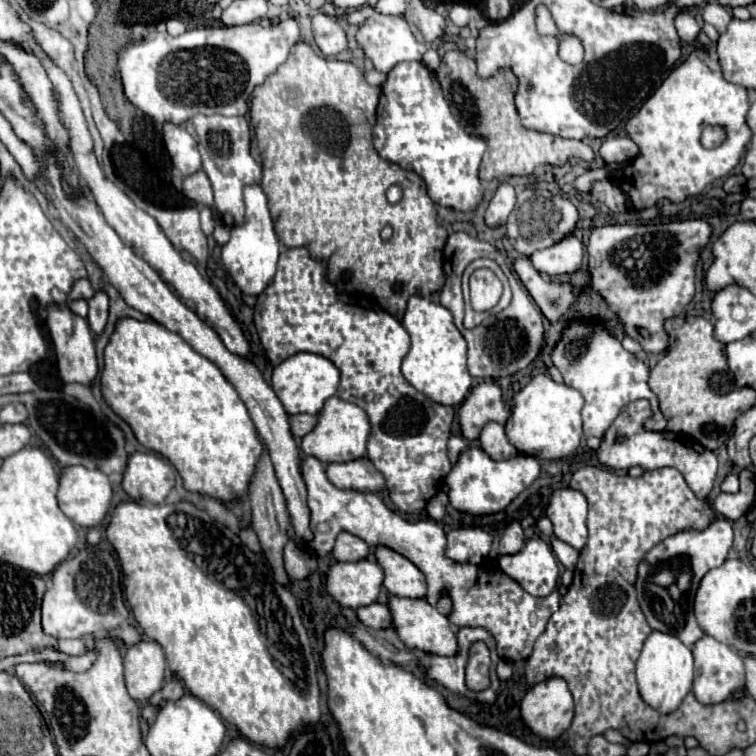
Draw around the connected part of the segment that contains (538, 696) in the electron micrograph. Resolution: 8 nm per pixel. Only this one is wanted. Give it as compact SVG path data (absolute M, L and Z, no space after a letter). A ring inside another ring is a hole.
M552 676L540 684L536 684L532 690L526 692L520 704L522 720L526 726L540 738L558 738L564 730L568 730L572 718L574 718L574 700L568 690L568 684L564 678Z

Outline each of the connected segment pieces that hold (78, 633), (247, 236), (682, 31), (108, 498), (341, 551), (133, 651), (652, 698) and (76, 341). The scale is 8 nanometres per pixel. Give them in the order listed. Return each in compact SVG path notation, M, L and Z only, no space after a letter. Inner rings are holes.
M96 546L80 550L52 572L52 584L42 600L42 628L54 638L84 638L118 628L130 616L122 594L122 570L118 560Z
M260 186L244 188L244 204L246 204L246 220L242 226L236 226L230 230L230 240L222 246L222 262L224 262L224 268L230 272L234 284L244 294L258 296L274 280L276 264L280 258L280 240L274 230L268 198Z
M680 14L680 16L676 18L676 30L678 30L678 36L680 36L684 42L692 44L692 42L698 40L698 34L700 34L702 28L700 28L700 24L696 22L694 16L690 16L690 14Z
M68 466L62 470L62 476L60 476L58 502L60 502L62 512L74 524L78 524L82 528L94 528L94 526L102 524L108 510L112 508L112 484L110 484L108 476L100 470L90 470L84 466Z
M340 534L336 538L336 546L332 554L338 562L358 562L358 560L368 558L370 546L364 540L356 538L354 534Z
M142 640L124 654L124 678L128 694L144 704L154 692L162 688L166 656L158 642Z
M654 630L644 642L642 654L636 664L636 678L638 678L640 696L644 698L644 702L660 710L662 714L672 712L680 706L684 696L692 690L692 678L694 678L692 650L686 644L682 644L674 634Z
M48 306L48 320L46 320L48 332L54 342L56 360L58 360L58 372L64 384L78 382L82 386L92 386L92 382L98 376L98 362L96 362L96 348L94 338L90 334L88 322L68 310L68 306Z

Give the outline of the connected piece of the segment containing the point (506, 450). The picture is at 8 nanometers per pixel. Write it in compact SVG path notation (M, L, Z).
M488 422L480 434L480 446L490 458L512 458L518 450L508 442L504 426L498 422Z

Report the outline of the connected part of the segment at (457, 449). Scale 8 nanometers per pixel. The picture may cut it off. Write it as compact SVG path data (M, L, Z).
M452 436L452 438L448 440L448 454L450 454L452 464L456 462L458 454L460 454L462 450L466 450L466 446L468 446L468 440L464 440L462 436Z

